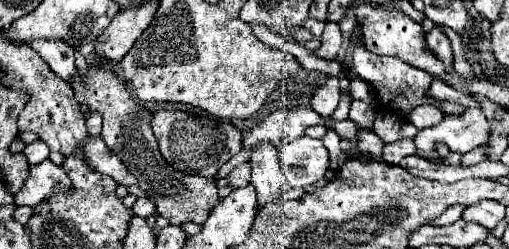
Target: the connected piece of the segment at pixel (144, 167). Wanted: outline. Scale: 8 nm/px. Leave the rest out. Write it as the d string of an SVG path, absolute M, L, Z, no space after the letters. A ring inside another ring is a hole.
M91 67L89 77L87 77L87 87L81 85L79 73L75 75L75 81L71 87L75 89L75 97L79 103L103 115L101 139L127 165L129 173L137 179L137 187L141 187L147 199L153 201L153 205L157 207L157 215L169 219L173 225L183 225L187 221L203 223L209 211L221 201L215 177L205 179L201 175L187 175L187 173L173 169L161 157L157 141L151 133L151 113L147 111L143 103L131 99L131 93L127 91L125 83L115 77L117 75L111 69Z

